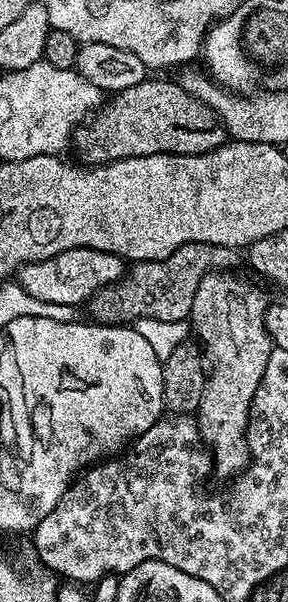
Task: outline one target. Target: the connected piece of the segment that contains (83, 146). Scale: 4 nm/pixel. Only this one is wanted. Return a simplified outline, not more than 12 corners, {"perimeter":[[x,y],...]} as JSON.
{"perimeter":[[149,76],[75,131],[80,163],[208,154],[213,108]]}

